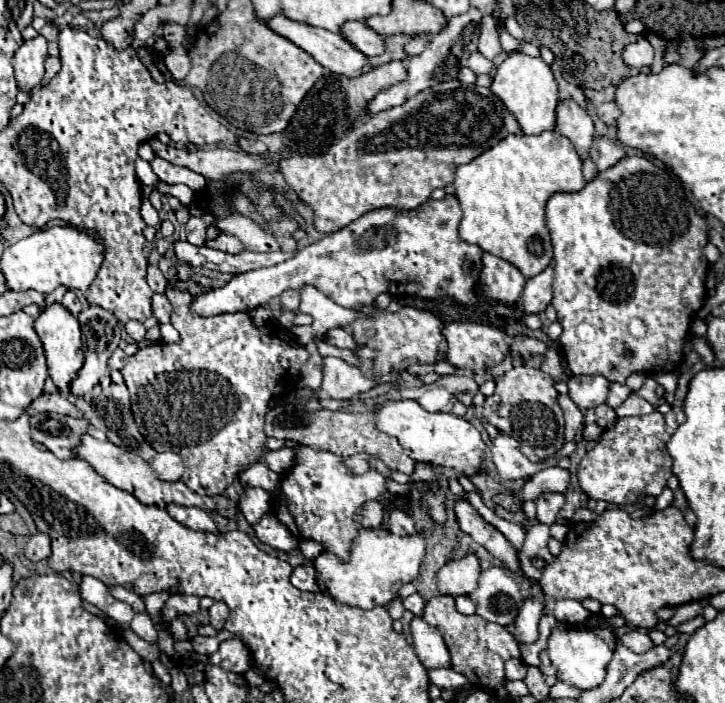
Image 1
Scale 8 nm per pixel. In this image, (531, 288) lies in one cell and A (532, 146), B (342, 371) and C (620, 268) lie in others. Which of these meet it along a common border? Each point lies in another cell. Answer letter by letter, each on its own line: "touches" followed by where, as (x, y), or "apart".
A: touches (540, 271)
B: apart
C: touches (551, 283)

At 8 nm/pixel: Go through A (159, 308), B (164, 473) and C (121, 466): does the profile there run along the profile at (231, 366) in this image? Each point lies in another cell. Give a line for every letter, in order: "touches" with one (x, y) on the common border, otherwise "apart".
A: touches (171, 305)
B: touches (180, 456)
C: touches (197, 492)

